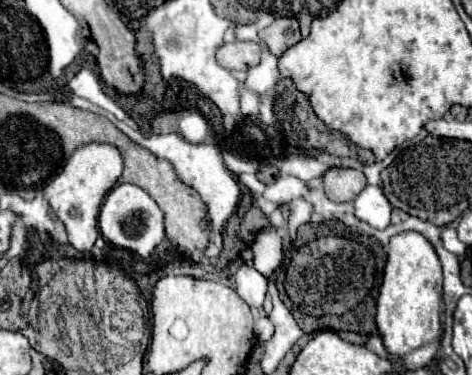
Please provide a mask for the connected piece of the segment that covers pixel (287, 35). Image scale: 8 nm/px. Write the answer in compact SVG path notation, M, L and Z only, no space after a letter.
M279 17L275 19L267 29L263 29L259 33L259 37L267 43L269 51L275 57L281 57L281 53L299 43L301 41L301 33L299 33L299 23L295 17Z

